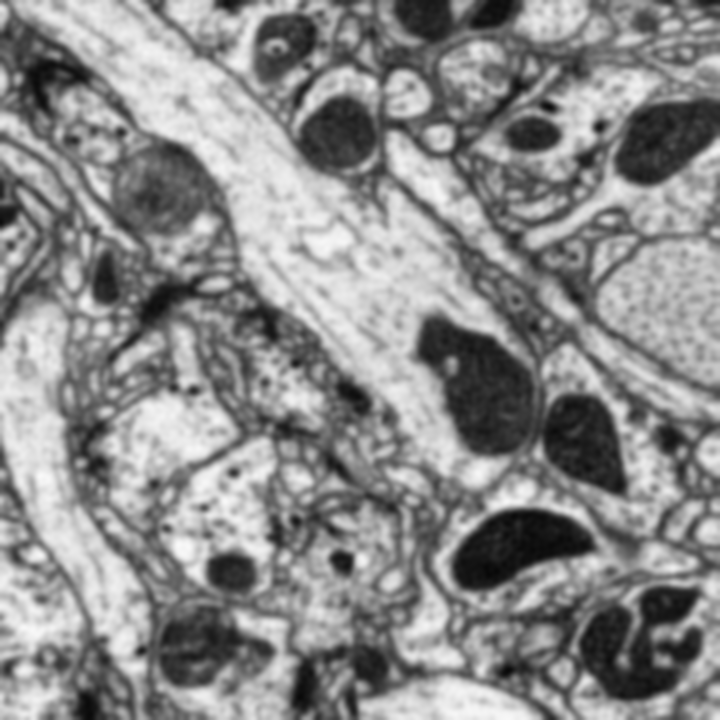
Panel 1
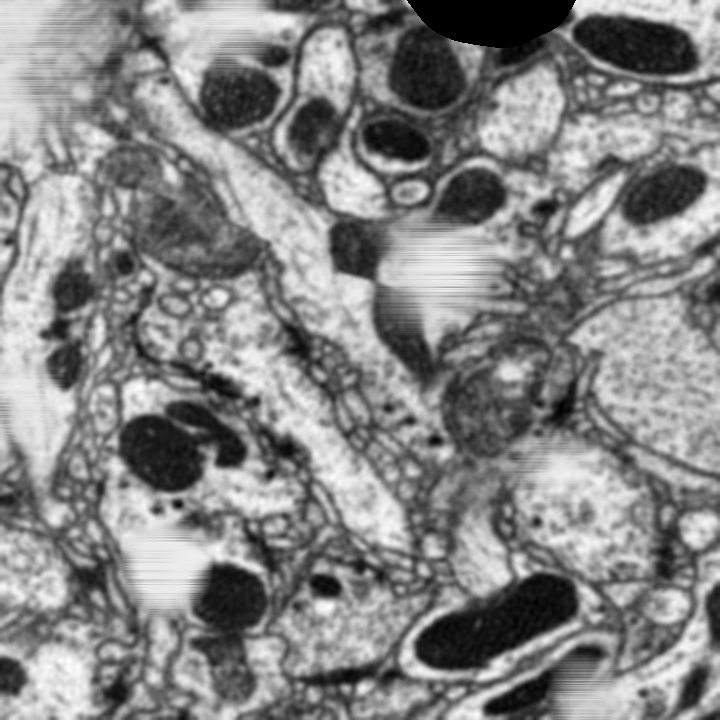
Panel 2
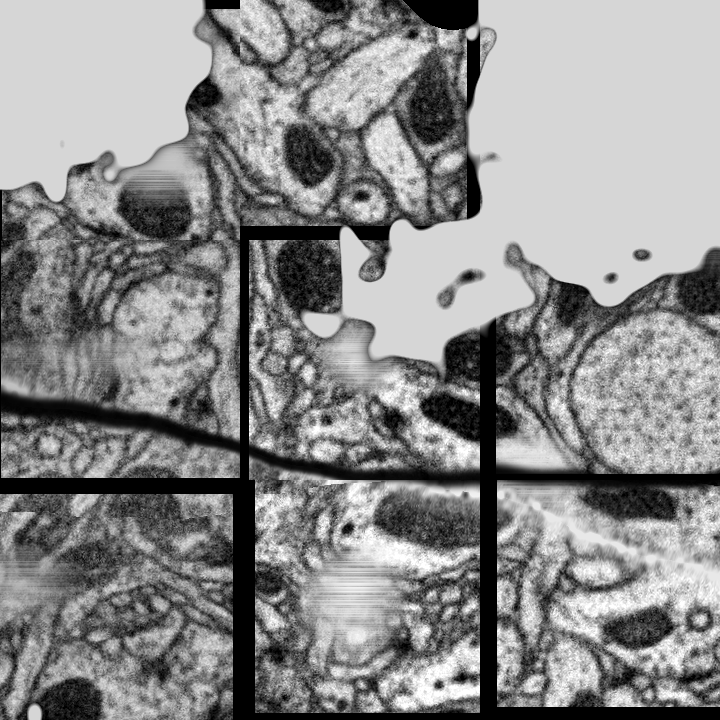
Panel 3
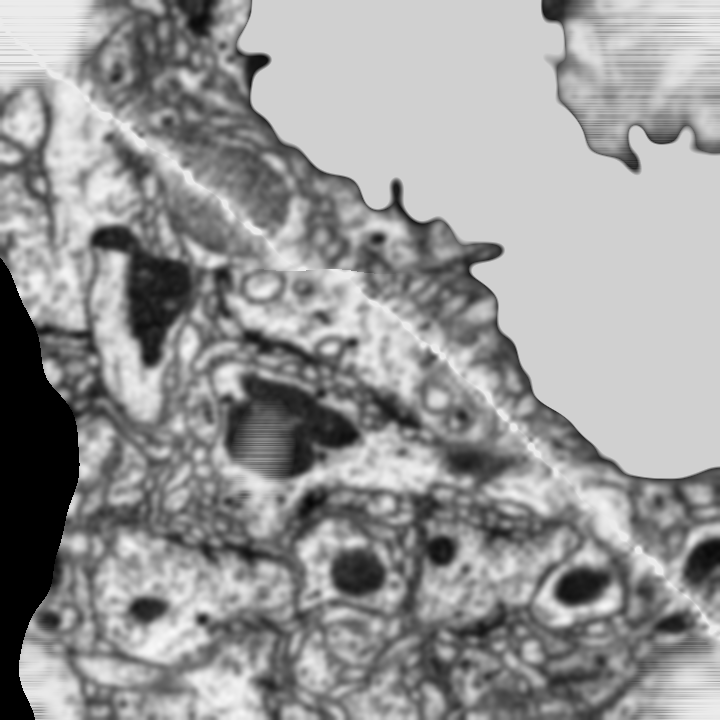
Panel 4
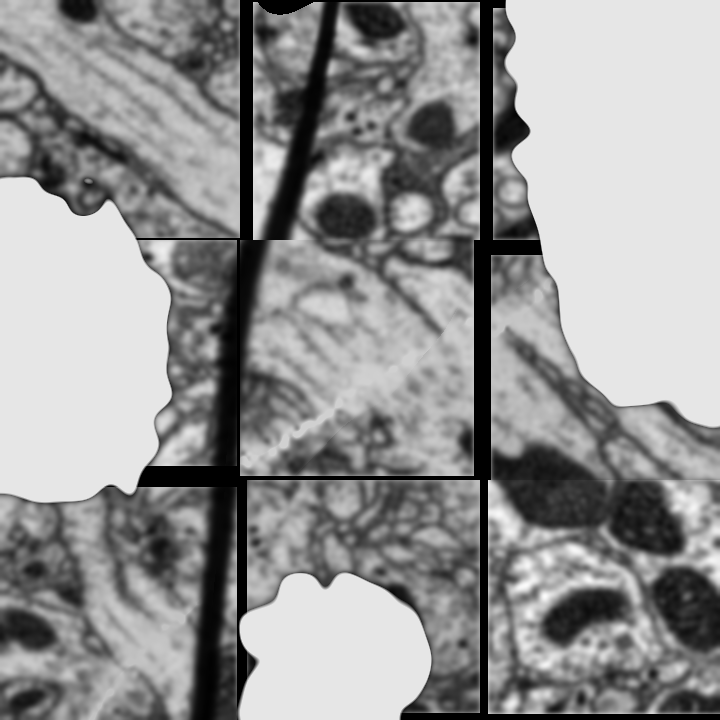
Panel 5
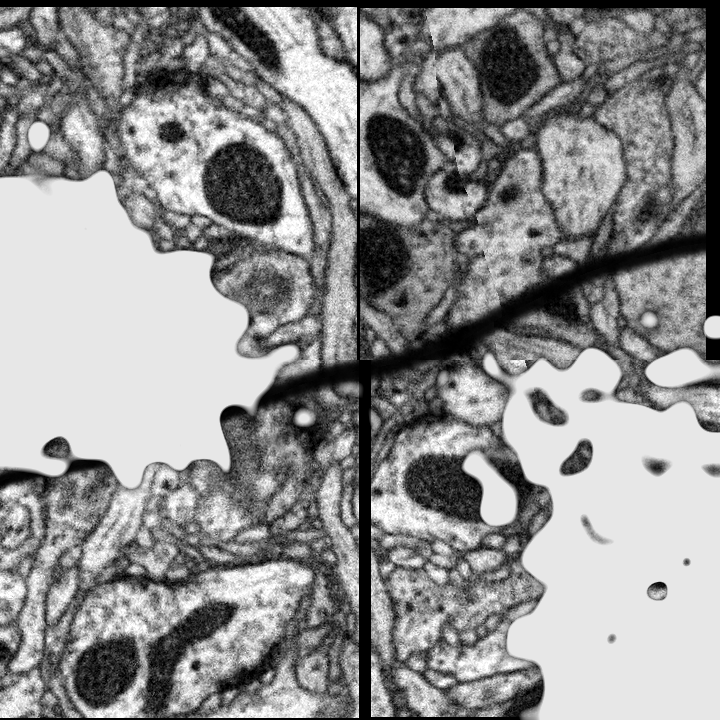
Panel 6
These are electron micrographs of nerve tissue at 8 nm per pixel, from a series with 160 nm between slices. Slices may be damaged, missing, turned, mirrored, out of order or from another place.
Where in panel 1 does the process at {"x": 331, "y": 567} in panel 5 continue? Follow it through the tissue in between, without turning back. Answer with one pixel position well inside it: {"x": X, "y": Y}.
{"x": 291, "y": 518}

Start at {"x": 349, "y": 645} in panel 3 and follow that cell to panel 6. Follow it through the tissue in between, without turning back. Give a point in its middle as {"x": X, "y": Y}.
{"x": 420, "y": 608}

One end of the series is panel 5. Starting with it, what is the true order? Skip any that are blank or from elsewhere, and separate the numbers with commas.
5, 1, 2, 4, 6, 3

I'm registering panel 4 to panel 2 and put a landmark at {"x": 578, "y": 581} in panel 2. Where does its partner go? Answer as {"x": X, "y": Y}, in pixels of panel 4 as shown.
{"x": 684, "y": 488}

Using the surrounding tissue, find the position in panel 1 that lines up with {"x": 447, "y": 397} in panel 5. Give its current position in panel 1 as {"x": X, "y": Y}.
{"x": 409, "y": 323}

